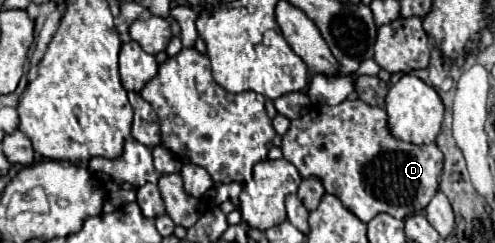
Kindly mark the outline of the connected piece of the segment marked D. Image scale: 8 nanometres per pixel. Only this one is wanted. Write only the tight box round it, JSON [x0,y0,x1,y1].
[282,99,442,223]

